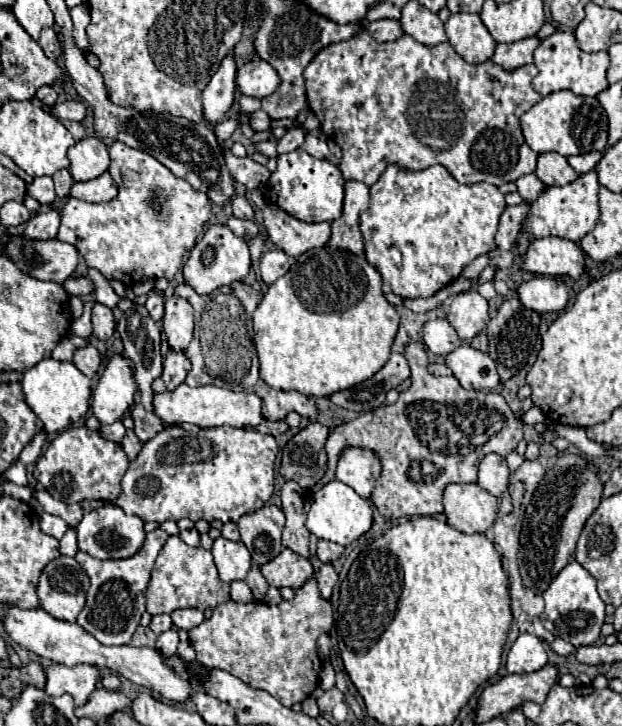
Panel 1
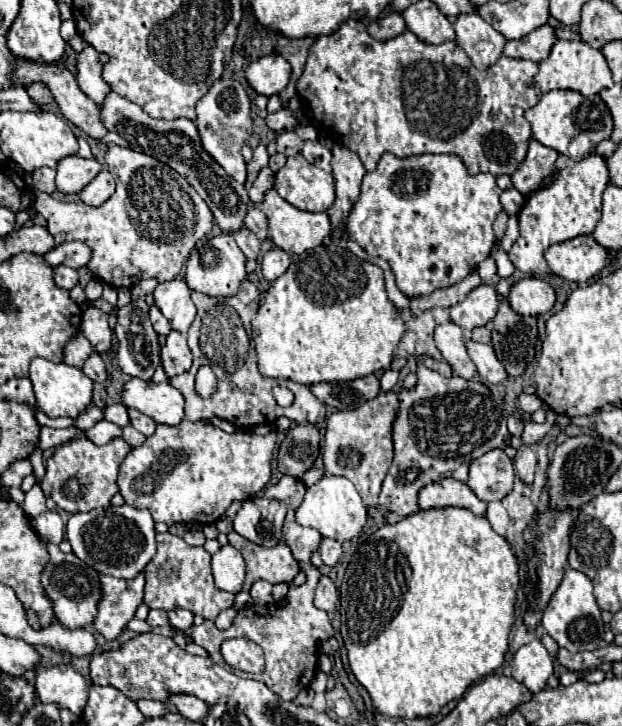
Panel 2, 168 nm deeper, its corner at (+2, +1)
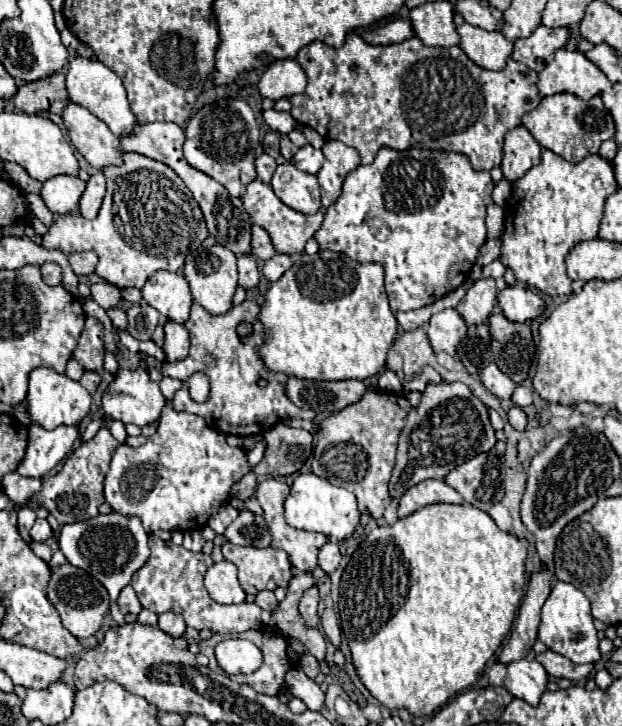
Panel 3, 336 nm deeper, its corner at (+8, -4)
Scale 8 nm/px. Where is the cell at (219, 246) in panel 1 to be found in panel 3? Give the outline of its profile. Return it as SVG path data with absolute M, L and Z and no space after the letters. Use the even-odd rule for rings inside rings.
M213 245L211 249L203 251L199 257L189 255L185 261L185 267L183 267L183 275L189 283L193 301L203 305L209 313L221 315L231 309L233 295L237 289L237 265L235 265L235 255L227 247Z

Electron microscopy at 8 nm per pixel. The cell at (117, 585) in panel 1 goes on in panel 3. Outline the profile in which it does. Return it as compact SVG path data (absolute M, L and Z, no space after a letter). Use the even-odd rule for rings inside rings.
M127 585L127 587L119 593L117 607L119 607L119 611L121 611L123 615L129 615L129 613L141 613L141 609L143 609L131 585Z

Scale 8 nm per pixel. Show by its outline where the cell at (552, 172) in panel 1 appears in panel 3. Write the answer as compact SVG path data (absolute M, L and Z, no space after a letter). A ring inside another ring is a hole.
M523 125L517 129L511 129L505 135L503 151L505 151L505 157L501 163L501 171L511 185L515 185L515 181L523 177L523 173L539 165L541 161L541 147Z

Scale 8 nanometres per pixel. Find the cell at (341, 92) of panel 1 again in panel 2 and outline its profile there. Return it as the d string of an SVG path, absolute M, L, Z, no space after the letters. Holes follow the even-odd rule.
M347 20L337 32L319 36L309 46L305 70L295 88L301 112L311 126L317 126L321 134L327 134L331 140L359 154L367 172L377 166L383 152L391 152L401 158L429 152L461 156L471 174L489 172L493 176L509 176L525 158L531 138L531 126L523 112L533 108L543 96L535 84L537 70L535 62L507 56L501 56L497 64L485 70L477 70L455 42L445 42L441 46L425 44L409 30L393 40L379 42L367 34L363 22Z

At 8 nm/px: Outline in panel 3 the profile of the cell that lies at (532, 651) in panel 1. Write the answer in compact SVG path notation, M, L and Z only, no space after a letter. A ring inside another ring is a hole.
M523 657L507 665L507 677L503 685L513 697L523 699L535 707L547 689L547 671L537 659Z

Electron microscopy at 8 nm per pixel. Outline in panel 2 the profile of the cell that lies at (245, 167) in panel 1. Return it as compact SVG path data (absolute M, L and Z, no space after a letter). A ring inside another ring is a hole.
M217 80L213 88L197 102L197 130L201 136L203 150L217 160L225 172L235 178L239 184L245 184L247 164L243 160L241 148L247 144L251 132L253 132L253 120L251 120L251 102L245 92L245 88L237 80Z

